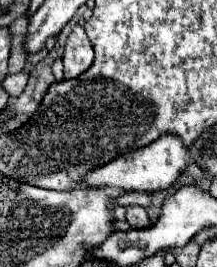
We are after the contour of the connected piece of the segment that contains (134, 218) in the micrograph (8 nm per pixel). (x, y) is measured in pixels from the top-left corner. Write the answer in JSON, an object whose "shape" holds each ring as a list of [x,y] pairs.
{"shape":[[[129,205],[127,207],[127,223],[131,227],[145,227],[149,225],[149,217],[147,217],[147,209],[139,207],[139,205]]]}

